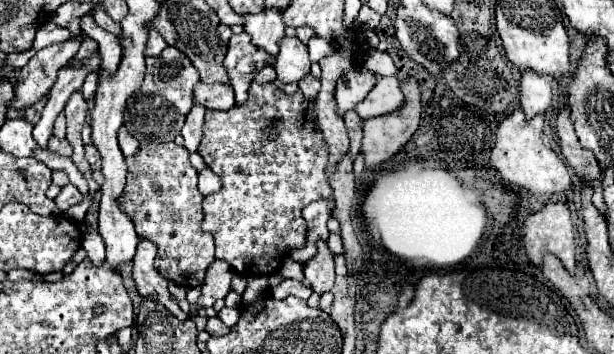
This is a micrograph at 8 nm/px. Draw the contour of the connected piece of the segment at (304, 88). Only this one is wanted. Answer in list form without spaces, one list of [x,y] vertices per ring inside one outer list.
[[[307,74],[305,78],[299,80],[299,88],[305,94],[305,98],[315,98],[319,92],[319,80],[313,74]]]

